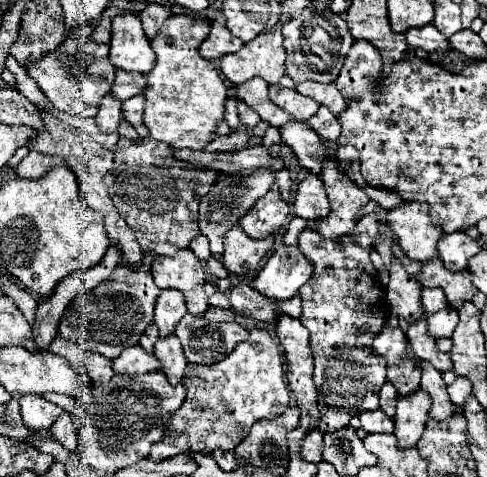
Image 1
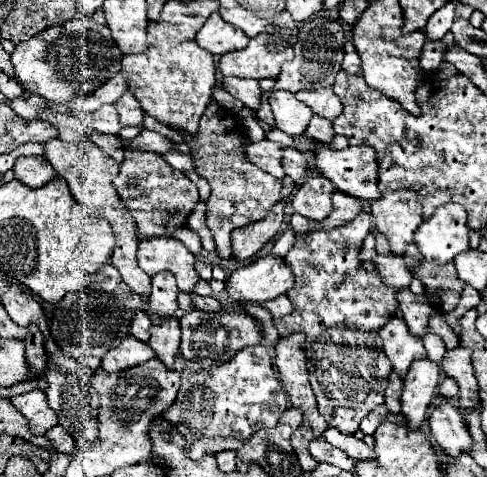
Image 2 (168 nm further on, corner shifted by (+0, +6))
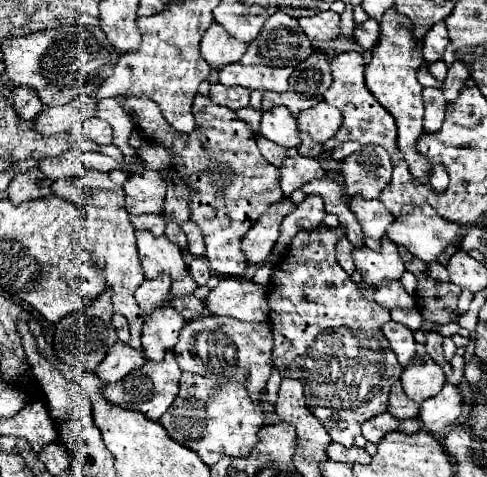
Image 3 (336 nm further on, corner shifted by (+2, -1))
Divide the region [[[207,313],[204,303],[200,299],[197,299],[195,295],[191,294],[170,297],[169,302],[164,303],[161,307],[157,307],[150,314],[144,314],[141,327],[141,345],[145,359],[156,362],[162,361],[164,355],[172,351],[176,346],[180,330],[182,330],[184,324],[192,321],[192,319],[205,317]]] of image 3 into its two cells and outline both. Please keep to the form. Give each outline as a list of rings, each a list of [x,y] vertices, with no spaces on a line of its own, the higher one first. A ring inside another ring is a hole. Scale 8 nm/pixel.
[[[193,294],[170,297],[170,305],[183,315],[186,322],[205,317],[208,313],[204,303]]]
[[[170,301],[164,303],[161,307],[157,307],[152,313],[144,314],[141,327],[141,345],[145,359],[156,362],[162,361],[164,355],[176,346],[180,330],[182,330],[185,323],[187,322],[184,320],[183,315],[180,315],[179,311],[170,305]]]

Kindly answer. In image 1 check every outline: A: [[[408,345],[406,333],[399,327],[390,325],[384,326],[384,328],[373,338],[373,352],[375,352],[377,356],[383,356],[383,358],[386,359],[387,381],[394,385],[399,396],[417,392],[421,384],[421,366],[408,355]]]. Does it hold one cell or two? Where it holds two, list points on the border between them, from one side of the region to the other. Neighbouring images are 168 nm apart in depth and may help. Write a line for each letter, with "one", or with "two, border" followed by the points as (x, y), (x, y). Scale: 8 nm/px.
A: one

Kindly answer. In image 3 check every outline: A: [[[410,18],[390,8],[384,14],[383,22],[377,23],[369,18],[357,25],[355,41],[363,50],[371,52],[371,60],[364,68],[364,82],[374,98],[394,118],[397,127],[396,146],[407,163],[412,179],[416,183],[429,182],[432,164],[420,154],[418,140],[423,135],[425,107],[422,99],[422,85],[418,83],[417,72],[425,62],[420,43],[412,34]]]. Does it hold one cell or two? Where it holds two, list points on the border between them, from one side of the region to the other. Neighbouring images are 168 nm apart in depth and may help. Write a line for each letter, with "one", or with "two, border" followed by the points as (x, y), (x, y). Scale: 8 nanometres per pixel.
A: two, border (379, 23), (379, 38), (371, 51)

